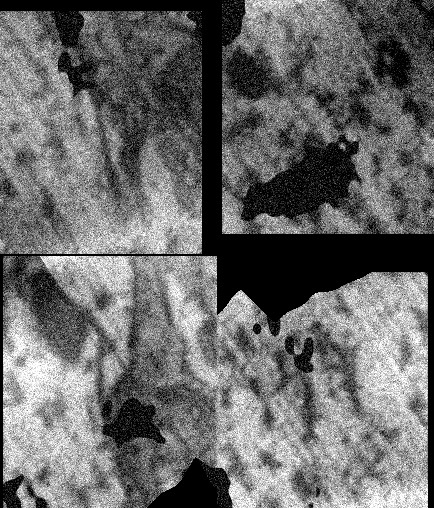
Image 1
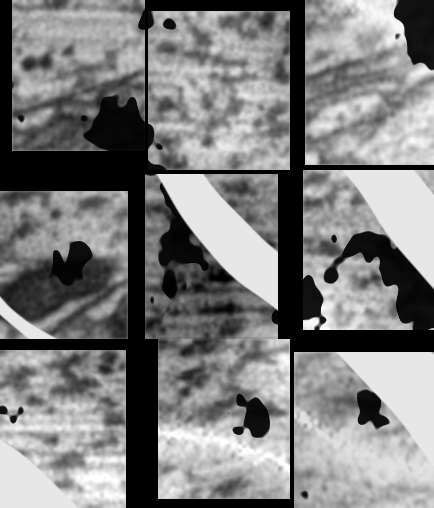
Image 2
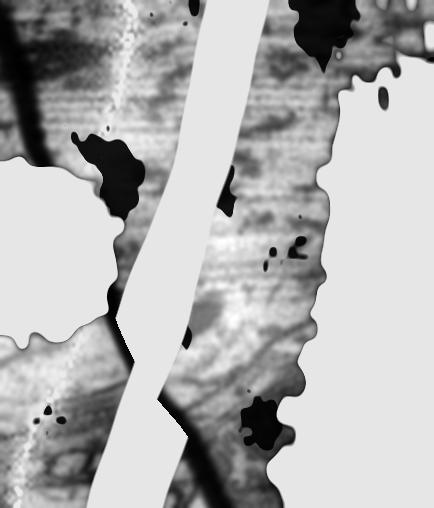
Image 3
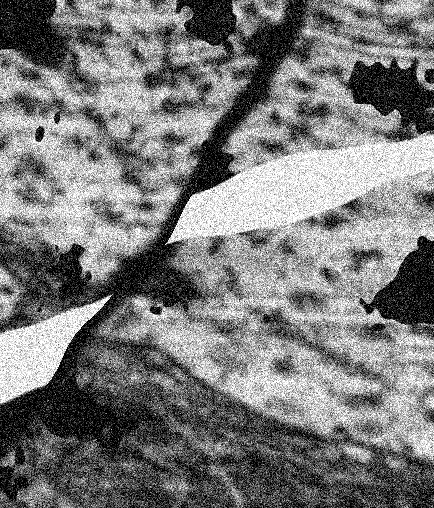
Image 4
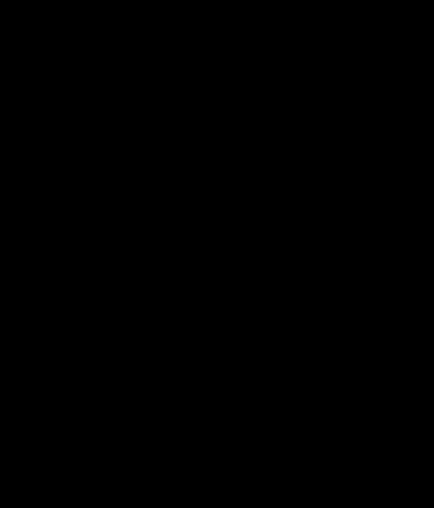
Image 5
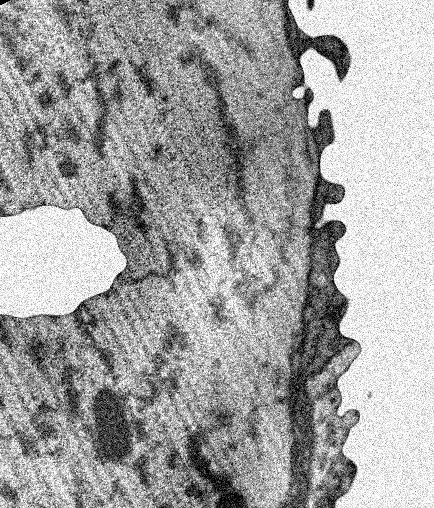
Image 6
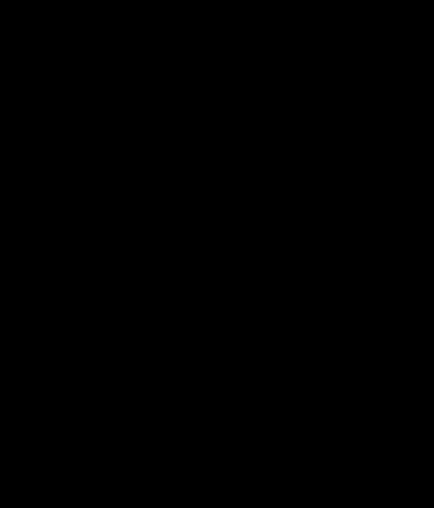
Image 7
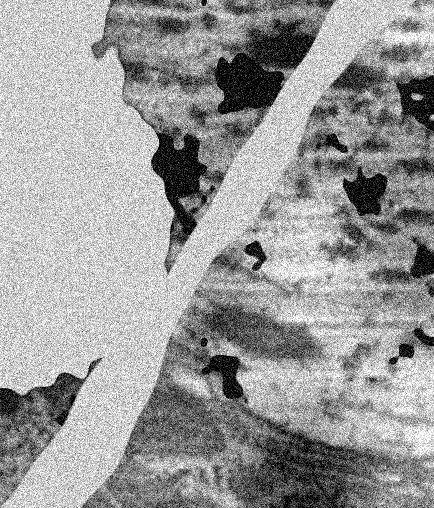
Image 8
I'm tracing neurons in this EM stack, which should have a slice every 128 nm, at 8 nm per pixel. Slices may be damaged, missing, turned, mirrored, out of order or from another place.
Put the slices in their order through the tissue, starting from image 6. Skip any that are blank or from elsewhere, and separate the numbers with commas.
6, 3, 8, 4, 1, 2

